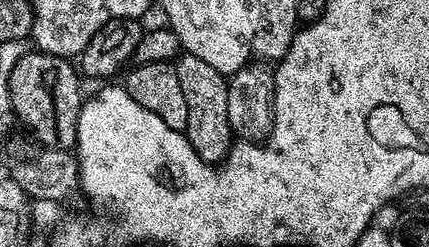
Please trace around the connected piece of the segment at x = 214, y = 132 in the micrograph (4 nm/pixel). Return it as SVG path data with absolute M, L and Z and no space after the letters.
M187 51L177 58L176 68L180 87L184 87L184 99L188 102L188 119L184 130L186 137L205 161L225 162L232 144L232 130L228 119L227 74L216 71L212 63L206 63L195 53Z

